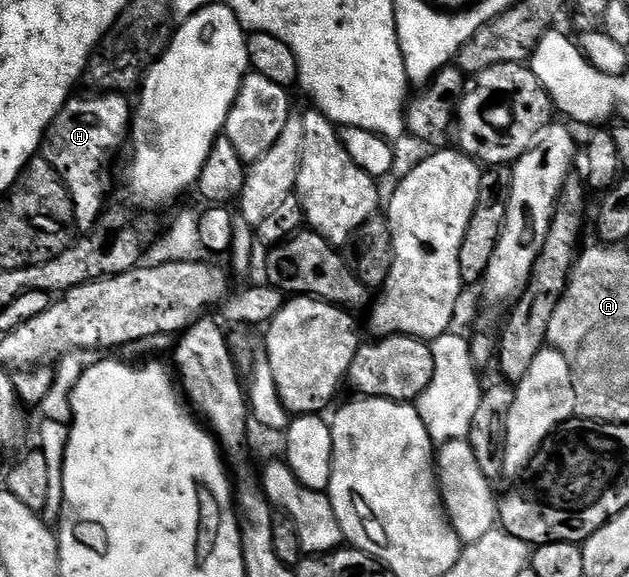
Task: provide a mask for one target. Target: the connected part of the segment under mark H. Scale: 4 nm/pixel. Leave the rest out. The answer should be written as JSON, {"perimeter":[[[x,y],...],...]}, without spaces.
{"perimeter":[[[118,92],[90,94],[88,98],[73,95],[44,134],[42,156],[56,169],[70,192],[79,231],[91,231],[106,208],[104,197],[108,186],[104,183],[103,170],[112,154],[118,153],[123,144],[125,147],[131,131],[132,106],[125,98]]]}

